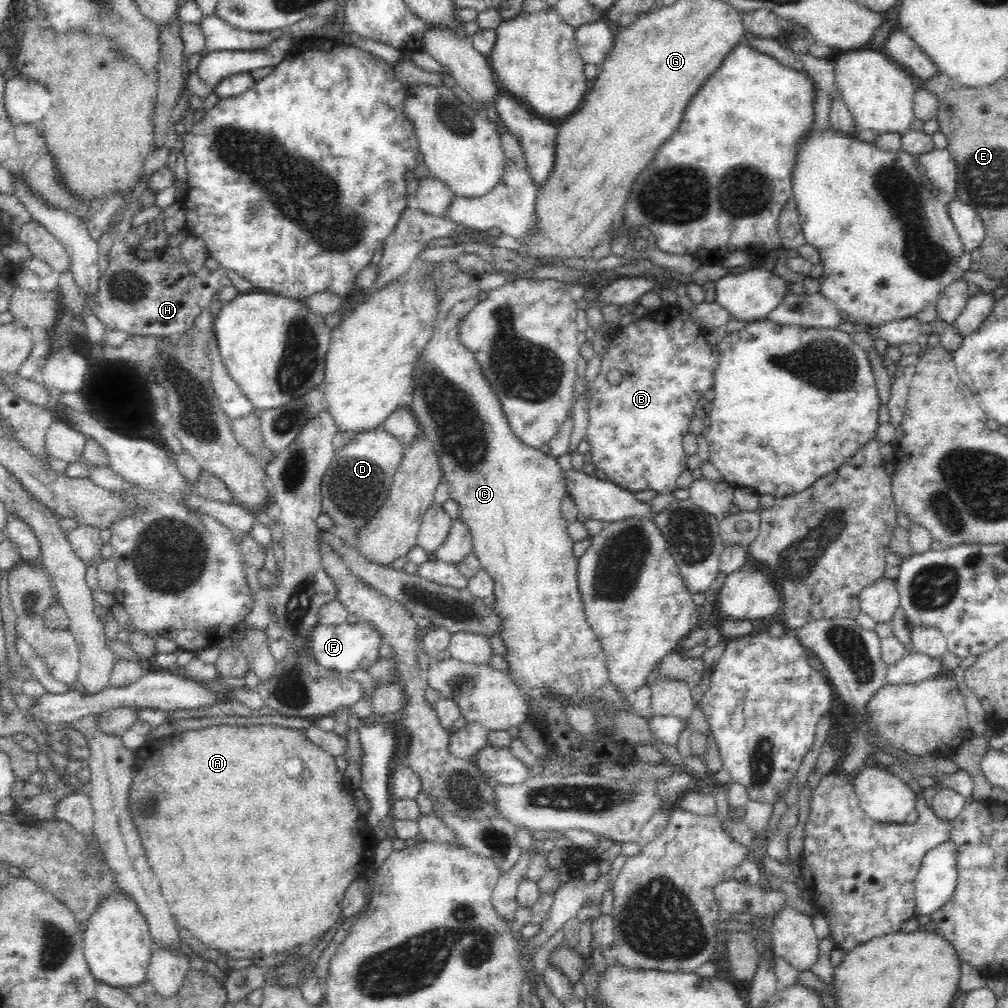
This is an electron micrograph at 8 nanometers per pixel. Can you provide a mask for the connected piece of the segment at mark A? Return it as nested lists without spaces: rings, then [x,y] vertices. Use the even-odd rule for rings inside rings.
[[[210,726],[182,734],[157,738],[135,751],[134,778],[128,794],[128,812],[154,871],[161,891],[180,928],[188,929],[207,949],[250,950],[264,955],[294,949],[311,942],[320,932],[327,932],[341,913],[341,900],[353,880],[375,863],[377,838],[366,825],[362,809],[354,805],[354,789],[346,776],[338,772],[334,757],[315,746],[300,730],[262,726]]]

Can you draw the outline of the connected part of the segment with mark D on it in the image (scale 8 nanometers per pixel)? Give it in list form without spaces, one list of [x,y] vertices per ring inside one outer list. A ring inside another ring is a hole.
[[[376,427],[356,433],[346,440],[342,450],[336,450],[322,478],[321,509],[333,521],[333,526],[345,526],[357,532],[388,500],[393,476],[402,460],[405,446],[386,430]]]

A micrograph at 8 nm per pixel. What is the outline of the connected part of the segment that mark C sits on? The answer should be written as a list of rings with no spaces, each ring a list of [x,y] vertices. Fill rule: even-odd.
[[[455,261],[442,262],[442,264],[428,264],[428,266],[424,267],[421,271],[422,273],[419,274],[420,277],[432,277],[432,279],[436,281],[436,285],[438,285],[436,286],[436,291],[438,291],[438,295],[440,295],[440,302],[434,323],[433,337],[427,342],[428,346],[426,346],[426,350],[422,352],[422,356],[416,360],[416,370],[413,372],[412,383],[413,401],[411,402],[410,409],[417,418],[422,431],[434,445],[443,472],[443,482],[447,483],[450,488],[450,498],[459,505],[459,519],[470,531],[473,542],[473,553],[478,557],[480,568],[486,571],[494,581],[493,595],[495,601],[492,607],[494,607],[494,611],[496,611],[496,615],[500,617],[500,623],[502,623],[502,630],[498,632],[498,636],[502,639],[506,648],[504,661],[507,663],[508,676],[516,683],[521,698],[529,705],[529,720],[535,726],[540,726],[542,732],[544,732],[544,736],[546,736],[546,747],[548,747],[549,752],[546,757],[538,757],[536,764],[543,767],[543,774],[549,774],[546,772],[544,763],[558,759],[564,761],[566,765],[569,765],[568,768],[572,776],[576,774],[599,774],[598,772],[601,770],[600,767],[604,762],[606,762],[606,764],[622,764],[623,767],[626,767],[630,762],[635,760],[635,747],[634,745],[628,744],[626,740],[618,737],[618,731],[614,729],[614,718],[616,718],[616,713],[634,712],[634,708],[632,707],[631,699],[624,699],[624,696],[618,693],[614,683],[610,680],[604,651],[600,648],[600,643],[598,639],[596,639],[594,631],[592,631],[590,625],[588,625],[586,615],[584,615],[584,605],[582,605],[582,597],[578,590],[577,558],[573,555],[574,541],[571,540],[568,534],[567,520],[561,513],[561,502],[567,496],[565,472],[560,468],[560,465],[558,465],[556,461],[557,457],[552,457],[546,449],[536,449],[524,445],[524,443],[518,440],[518,437],[512,433],[512,429],[510,429],[510,425],[508,425],[508,419],[506,419],[504,413],[502,413],[498,395],[490,389],[490,385],[488,385],[488,381],[484,379],[484,375],[482,375],[479,365],[476,363],[475,358],[473,358],[473,354],[466,350],[460,343],[459,324],[461,320],[464,320],[466,314],[479,302],[478,296],[480,296],[481,292],[481,278],[464,274]],[[553,694],[557,695],[555,700],[550,696]],[[560,695],[563,695],[564,699],[570,699],[572,703],[564,705],[562,702],[559,702],[558,697],[560,697]],[[570,706],[589,708],[589,710],[595,714],[596,721],[598,722],[597,728],[599,728],[599,730],[592,739],[590,739],[590,737],[584,739],[580,733],[572,728],[570,721],[568,721],[566,717],[566,710],[568,710]]]

